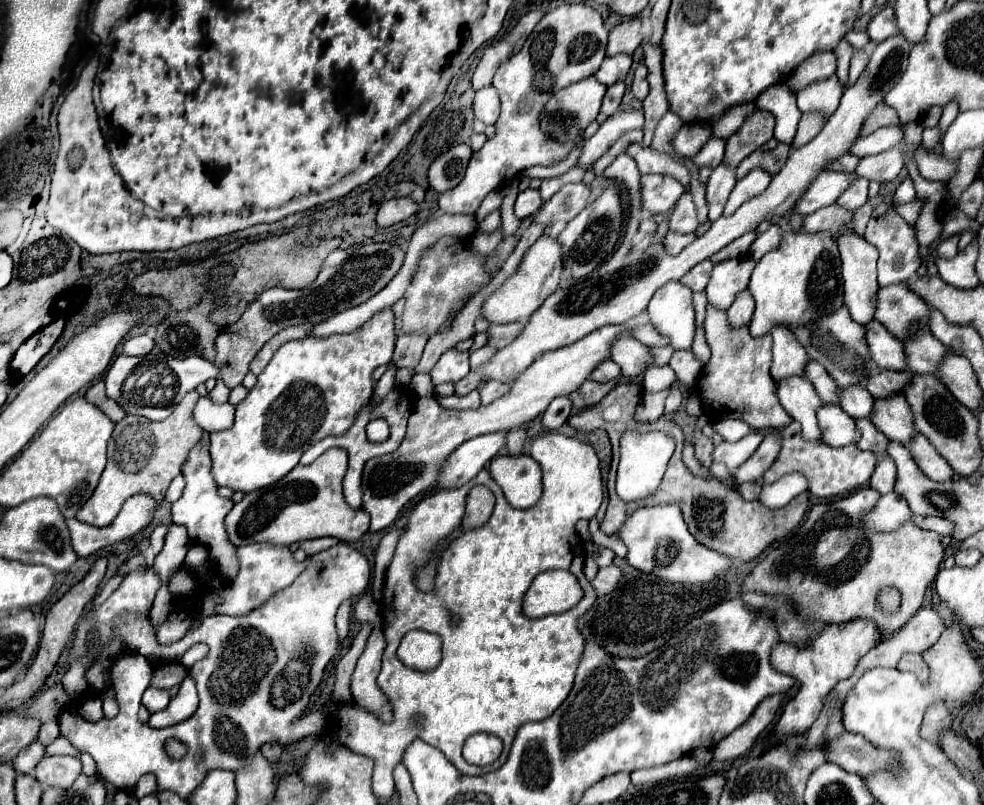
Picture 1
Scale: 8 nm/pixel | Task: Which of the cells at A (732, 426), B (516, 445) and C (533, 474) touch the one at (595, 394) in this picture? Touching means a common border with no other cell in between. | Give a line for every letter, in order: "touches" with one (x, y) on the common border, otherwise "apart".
A: apart
B: apart
C: apart

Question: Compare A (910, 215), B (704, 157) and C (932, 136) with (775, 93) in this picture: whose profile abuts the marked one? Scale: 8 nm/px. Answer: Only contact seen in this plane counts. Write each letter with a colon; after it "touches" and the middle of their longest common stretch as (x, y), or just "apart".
A: apart
B: apart
C: apart

